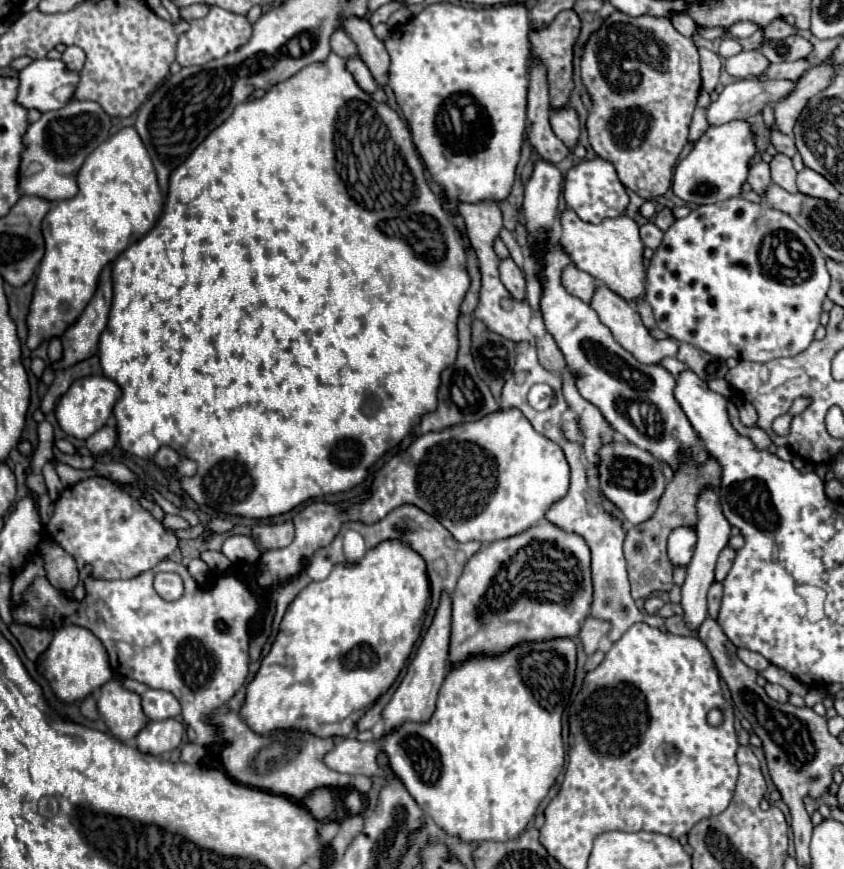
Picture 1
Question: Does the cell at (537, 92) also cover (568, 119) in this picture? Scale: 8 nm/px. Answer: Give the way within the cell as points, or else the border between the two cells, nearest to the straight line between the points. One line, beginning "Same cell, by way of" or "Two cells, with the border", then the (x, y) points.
Two cells, with the border (551, 112), (550, 123), (552, 124), (552, 129), (554, 130), (556, 137), (558, 139), (561, 139), (572, 151)

